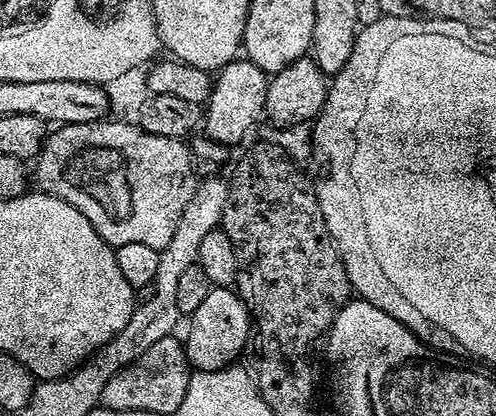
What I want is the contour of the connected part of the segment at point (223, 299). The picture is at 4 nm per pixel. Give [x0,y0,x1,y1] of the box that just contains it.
[187,287,253,371]

